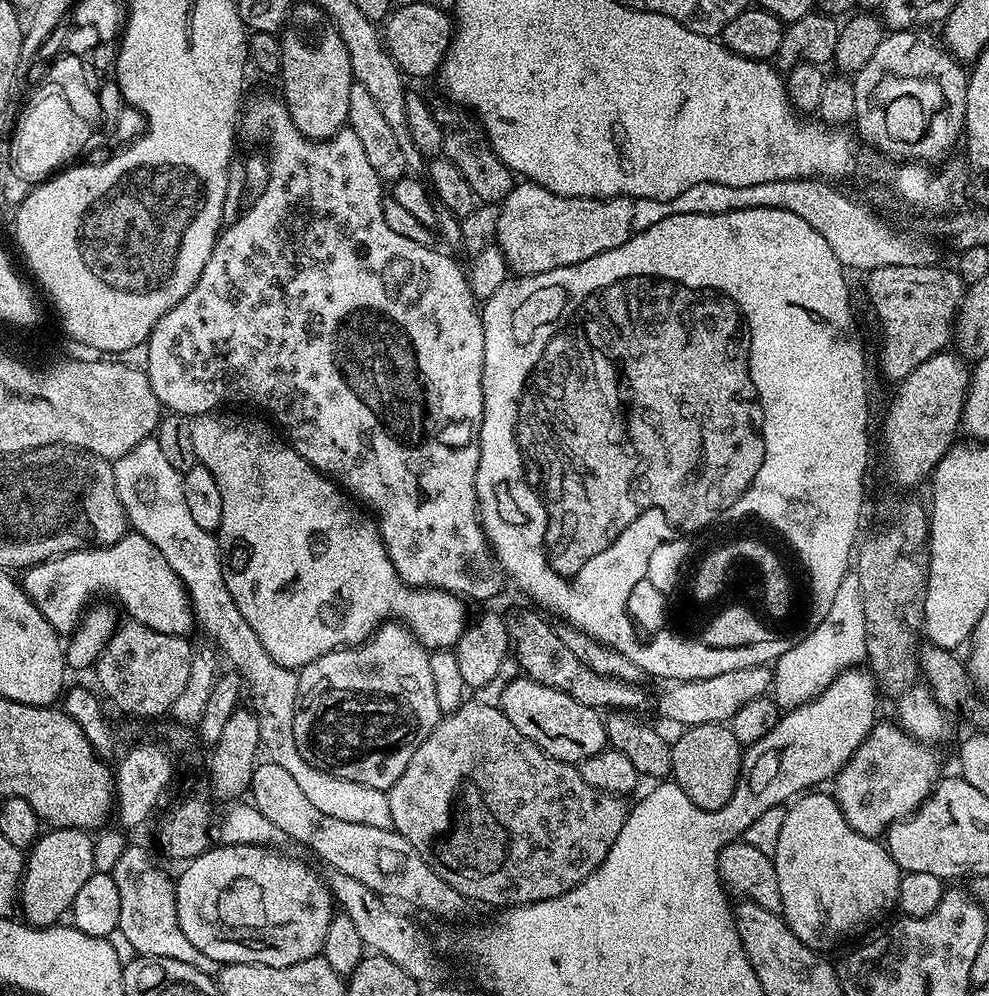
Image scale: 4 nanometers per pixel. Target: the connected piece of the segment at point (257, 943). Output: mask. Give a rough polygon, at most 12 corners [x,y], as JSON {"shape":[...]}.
{"shape":[[229,844],[175,877],[217,965],[321,955],[334,897],[310,865]]}

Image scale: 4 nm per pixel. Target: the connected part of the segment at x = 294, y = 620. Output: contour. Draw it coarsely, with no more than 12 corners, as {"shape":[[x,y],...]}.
{"shape":[[205,412],[222,578],[278,666],[392,617],[459,642],[375,519],[275,427]]}

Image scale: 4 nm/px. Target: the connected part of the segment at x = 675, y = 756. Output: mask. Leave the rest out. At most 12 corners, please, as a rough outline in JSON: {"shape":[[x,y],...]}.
{"shape":[[727,723],[694,724],[671,741],[671,779],[720,812],[740,777]]}

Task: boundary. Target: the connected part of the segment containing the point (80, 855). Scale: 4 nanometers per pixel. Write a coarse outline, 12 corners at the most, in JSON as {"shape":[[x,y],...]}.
{"shape":[[85,829],[45,831],[29,849],[23,919],[51,927],[96,871]]}

